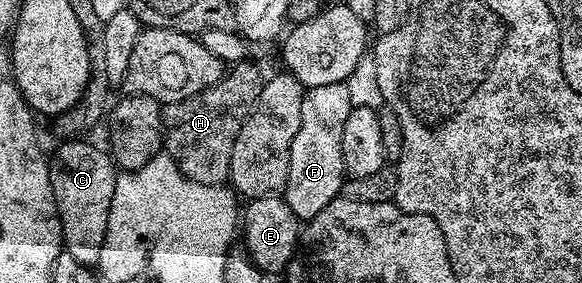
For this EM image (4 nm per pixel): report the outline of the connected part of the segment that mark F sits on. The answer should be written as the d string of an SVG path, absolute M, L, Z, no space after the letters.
M344 81L305 91L299 131L295 131L295 139L291 143L291 163L283 190L287 207L291 207L298 222L307 223L319 215L327 203L342 196L347 180L343 163L343 127L352 110L351 91Z

